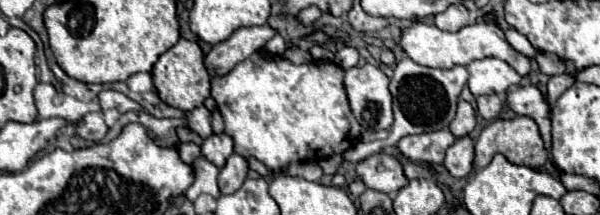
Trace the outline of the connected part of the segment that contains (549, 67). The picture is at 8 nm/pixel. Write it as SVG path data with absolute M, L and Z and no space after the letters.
M539 52L535 56L535 60L539 64L539 70L543 74L547 74L547 76L557 76L557 74L565 74L567 72L565 62L557 54L553 54L553 52Z

